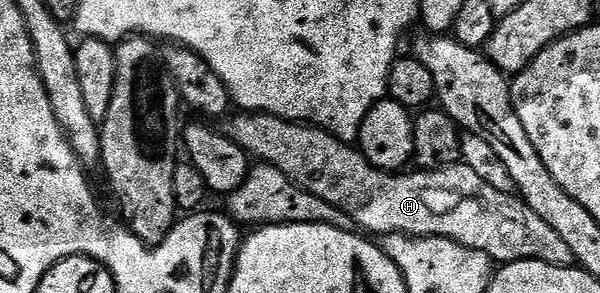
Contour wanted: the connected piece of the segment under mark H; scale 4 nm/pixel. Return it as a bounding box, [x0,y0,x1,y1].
[224,114,574,267]

